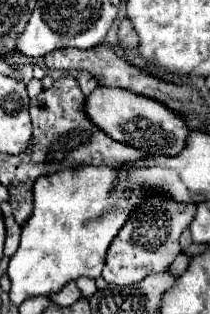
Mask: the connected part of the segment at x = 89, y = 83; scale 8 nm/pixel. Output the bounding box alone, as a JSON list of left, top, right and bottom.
[76,71,98,95]

